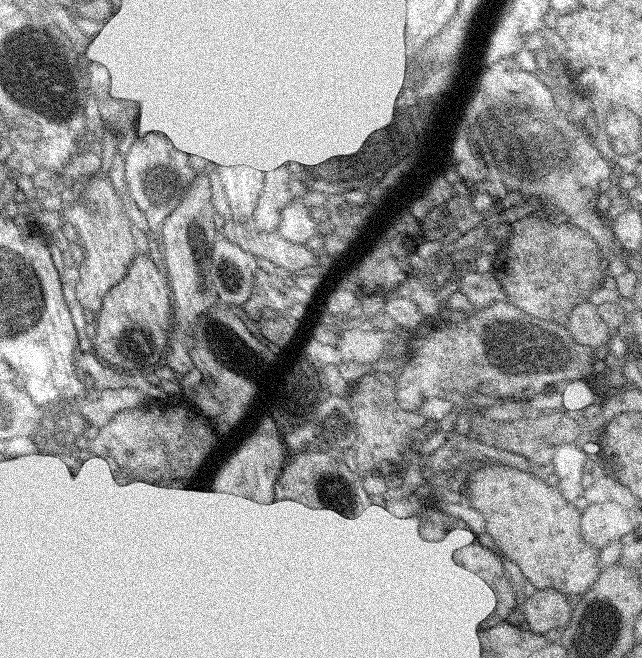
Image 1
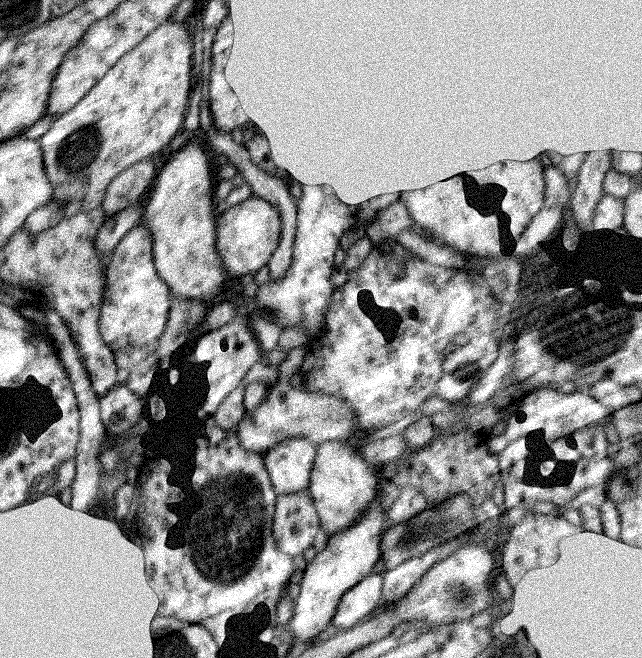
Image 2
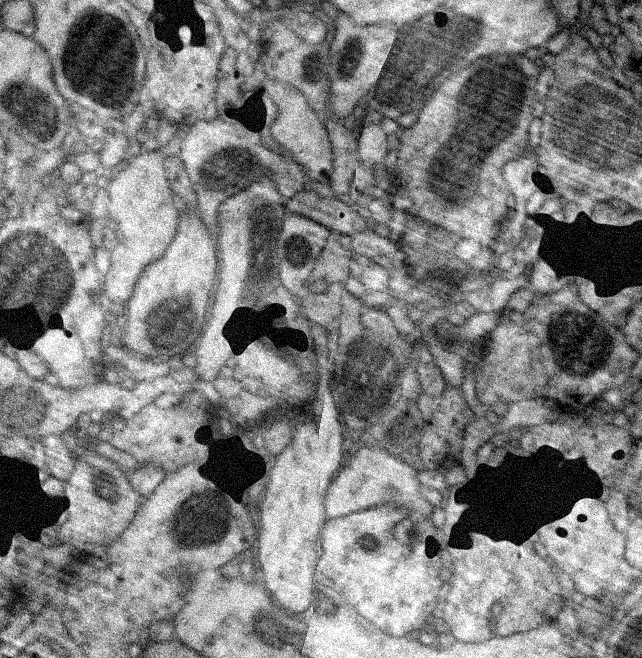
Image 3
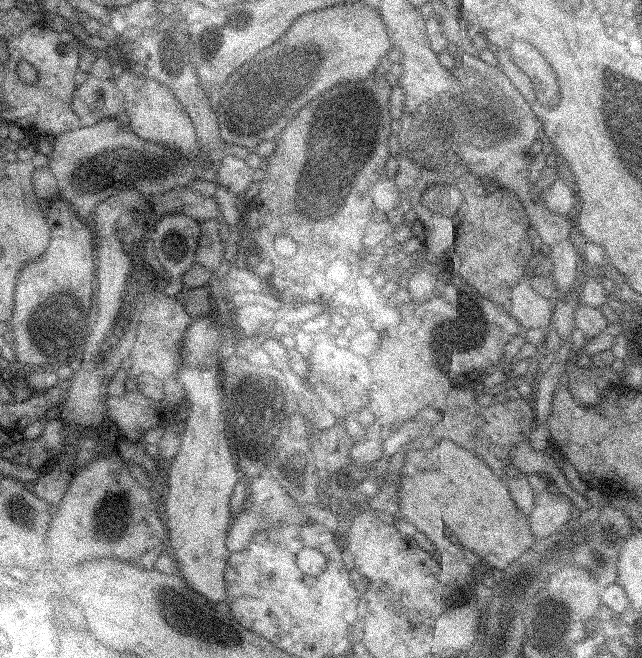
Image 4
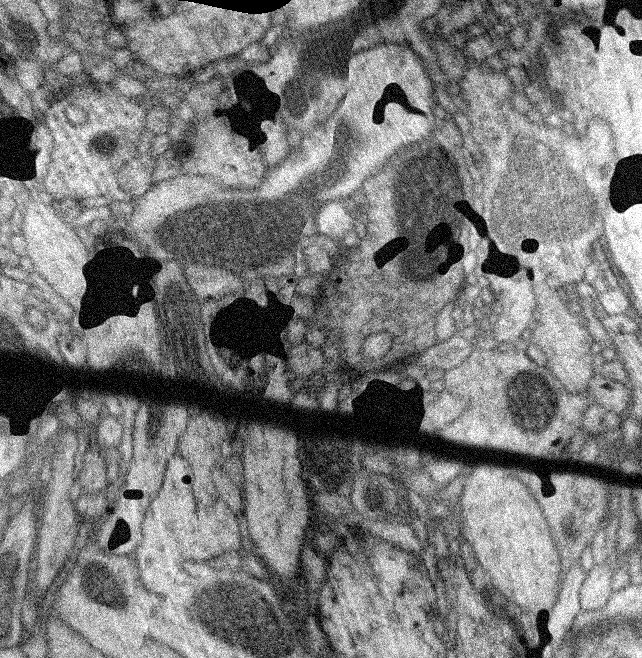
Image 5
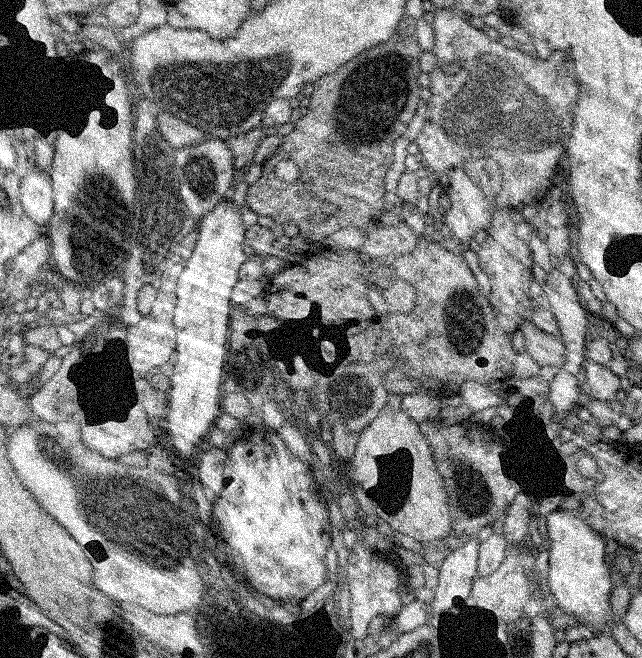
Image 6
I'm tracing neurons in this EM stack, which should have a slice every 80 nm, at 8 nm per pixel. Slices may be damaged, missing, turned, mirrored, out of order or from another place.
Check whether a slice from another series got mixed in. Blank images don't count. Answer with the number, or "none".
2

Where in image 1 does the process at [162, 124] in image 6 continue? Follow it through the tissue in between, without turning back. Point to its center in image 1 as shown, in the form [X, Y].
[286, 255]

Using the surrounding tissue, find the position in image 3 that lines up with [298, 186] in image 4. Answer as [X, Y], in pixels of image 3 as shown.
[436, 158]

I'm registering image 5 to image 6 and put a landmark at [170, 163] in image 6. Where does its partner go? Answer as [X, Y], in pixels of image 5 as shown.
[194, 316]

